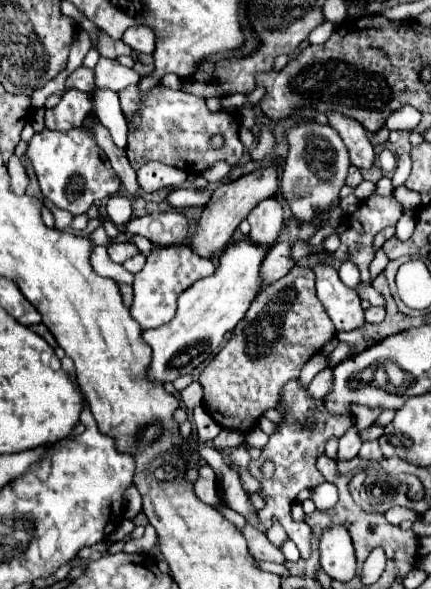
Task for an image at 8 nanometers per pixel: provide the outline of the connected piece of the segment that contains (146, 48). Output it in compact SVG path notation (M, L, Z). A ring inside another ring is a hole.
M135 25L135 27L125 31L123 41L135 51L153 53L153 49L155 49L155 31L147 29L147 25Z

